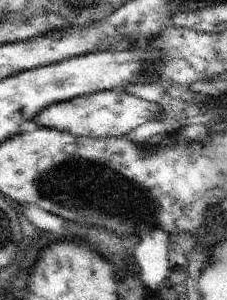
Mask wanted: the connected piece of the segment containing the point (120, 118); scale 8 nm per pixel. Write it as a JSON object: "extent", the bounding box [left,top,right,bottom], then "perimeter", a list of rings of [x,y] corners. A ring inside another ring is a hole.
{"extent":[33,89,163,138],"perimeter":[[[123,89],[103,90],[75,99],[51,104],[33,119],[38,127],[69,132],[88,138],[120,138],[149,120],[163,117],[163,109],[155,102],[127,95]]]}

